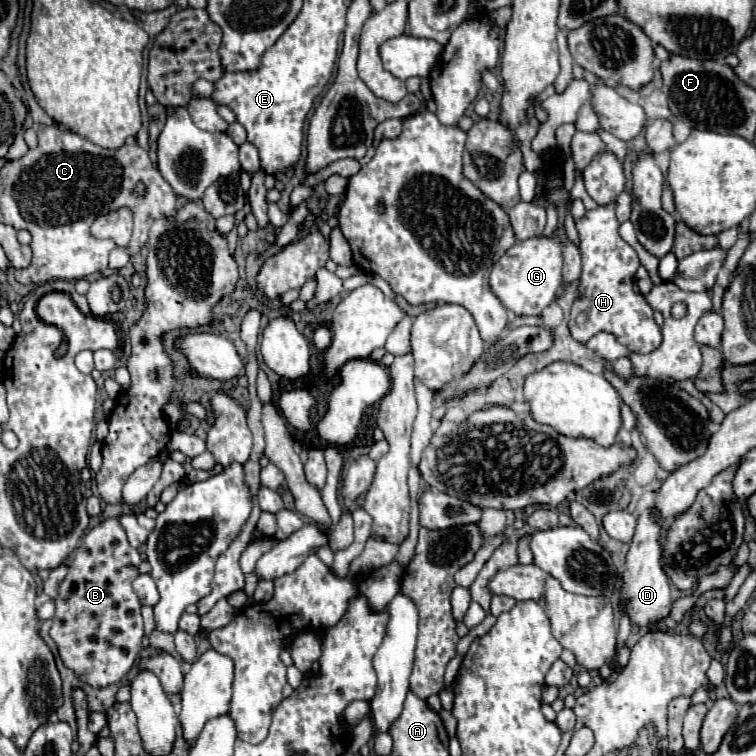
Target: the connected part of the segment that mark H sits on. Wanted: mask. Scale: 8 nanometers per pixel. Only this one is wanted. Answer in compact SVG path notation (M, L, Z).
M616 202L588 210L576 220L580 236L582 272L578 280L578 296L572 304L570 332L574 340L586 344L596 332L610 332L620 344L636 354L648 354L662 342L662 328L654 322L654 310L646 304L642 294L634 290L634 276L640 260L630 244L618 234L620 222L616 220Z

